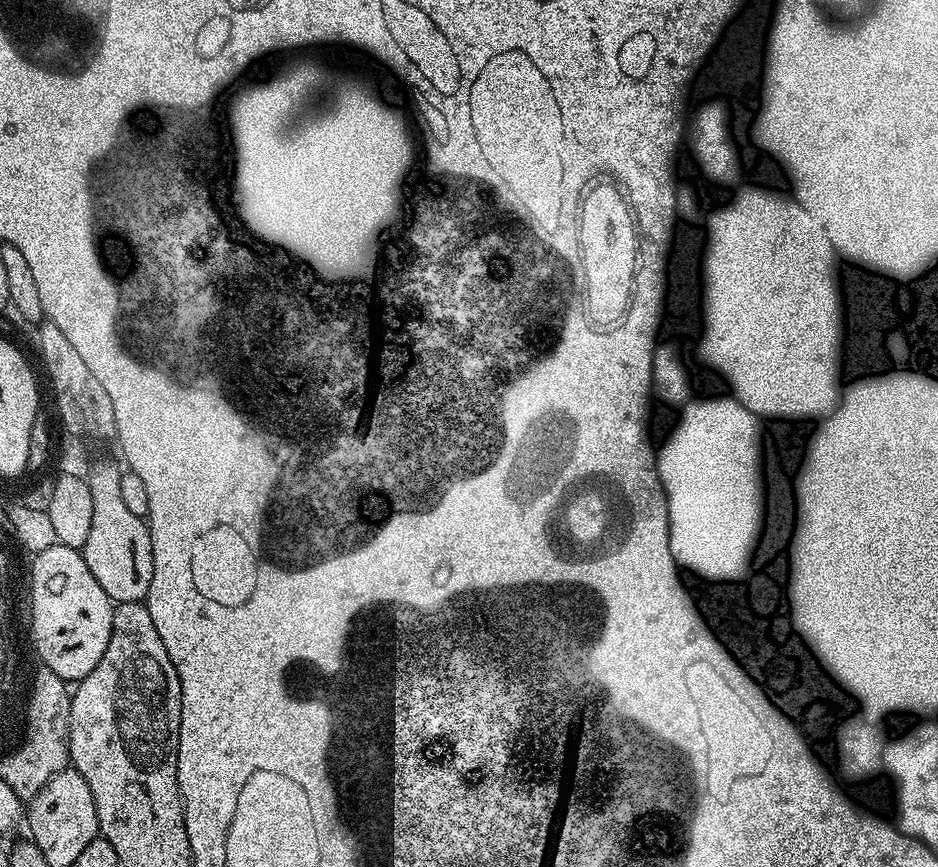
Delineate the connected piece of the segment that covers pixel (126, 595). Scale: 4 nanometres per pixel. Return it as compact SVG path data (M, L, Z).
M96 476L90 480L92 489L92 521L82 555L90 574L113 602L140 602L148 595L152 581L152 537L141 517L126 510L122 502L120 476Z

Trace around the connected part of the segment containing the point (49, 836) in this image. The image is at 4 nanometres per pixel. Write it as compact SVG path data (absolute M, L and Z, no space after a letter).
M67 766L54 774L26 804L26 824L33 844L41 848L83 848L98 839L100 823L86 778Z

